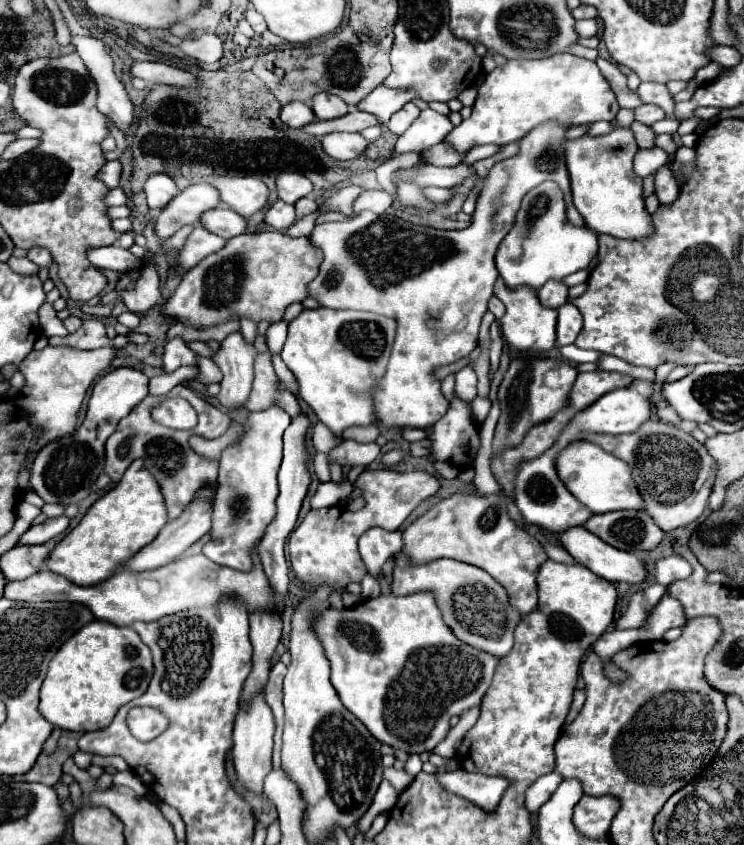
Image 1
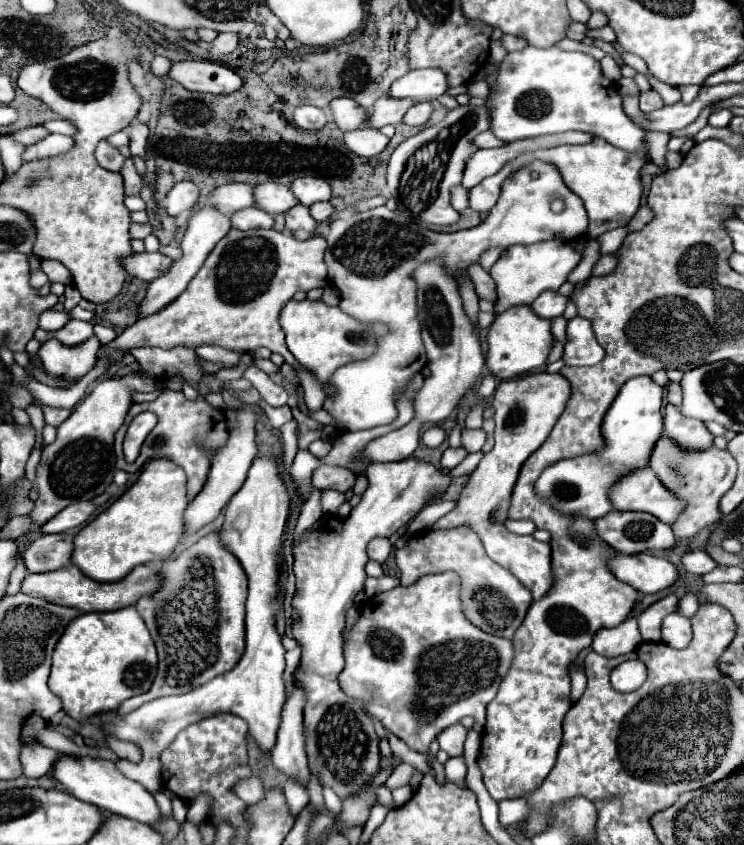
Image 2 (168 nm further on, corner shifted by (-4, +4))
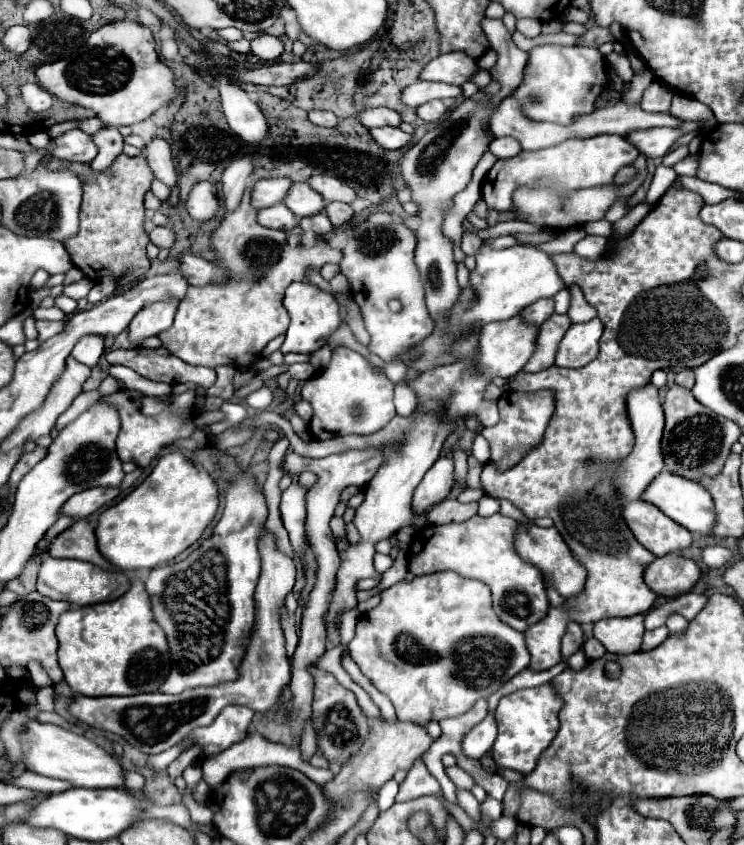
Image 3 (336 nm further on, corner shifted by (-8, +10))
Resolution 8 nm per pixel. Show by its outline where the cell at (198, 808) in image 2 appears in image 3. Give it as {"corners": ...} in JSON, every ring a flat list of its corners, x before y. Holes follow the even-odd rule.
{"corners":[[248,733,246,739,244,739,244,743,234,743,234,747,228,747,226,751,214,755,214,759,206,759,204,761,204,781,210,785,210,789,214,789,232,771,236,771,236,769,252,769,252,767,260,767,260,765,284,765,284,767,292,767,292,769,304,771,309,779,319,785,324,785,335,777,329,768,315,768,308,761,302,761,298,745,274,743,274,741,268,741,266,737,262,737,260,733]]}

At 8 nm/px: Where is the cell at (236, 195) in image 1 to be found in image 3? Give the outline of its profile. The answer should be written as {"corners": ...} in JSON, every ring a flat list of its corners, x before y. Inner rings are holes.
{"corners":[[294,183,284,199,284,205,298,217,318,215,326,209,326,201,322,199,322,195,308,187,308,183]]}

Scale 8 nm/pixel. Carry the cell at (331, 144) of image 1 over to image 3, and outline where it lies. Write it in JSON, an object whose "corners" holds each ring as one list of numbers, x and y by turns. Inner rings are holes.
{"corners":[[378,127,378,129,372,129,370,133,374,141,384,149,402,149,406,143,412,141,412,135,404,133,398,127]]}

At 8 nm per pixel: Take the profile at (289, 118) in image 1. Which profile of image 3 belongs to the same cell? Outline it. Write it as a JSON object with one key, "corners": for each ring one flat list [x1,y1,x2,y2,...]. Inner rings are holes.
{"corners":[[310,111,308,113,310,121,316,123,316,125,322,125,322,127,336,127,338,119,334,113,328,113,328,111]]}

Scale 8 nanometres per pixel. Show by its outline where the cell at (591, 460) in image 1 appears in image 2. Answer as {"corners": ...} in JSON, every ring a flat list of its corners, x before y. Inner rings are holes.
{"corners":[[650,469,620,477,610,487,610,503,618,511,648,511,664,523,672,523,682,511,682,501]]}

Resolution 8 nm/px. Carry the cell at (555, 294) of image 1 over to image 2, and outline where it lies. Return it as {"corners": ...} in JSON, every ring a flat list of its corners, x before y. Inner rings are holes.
{"corners":[[546,291,542,293,534,303,532,309,540,315,540,317,560,317,566,309,568,297,564,297,560,291]]}

